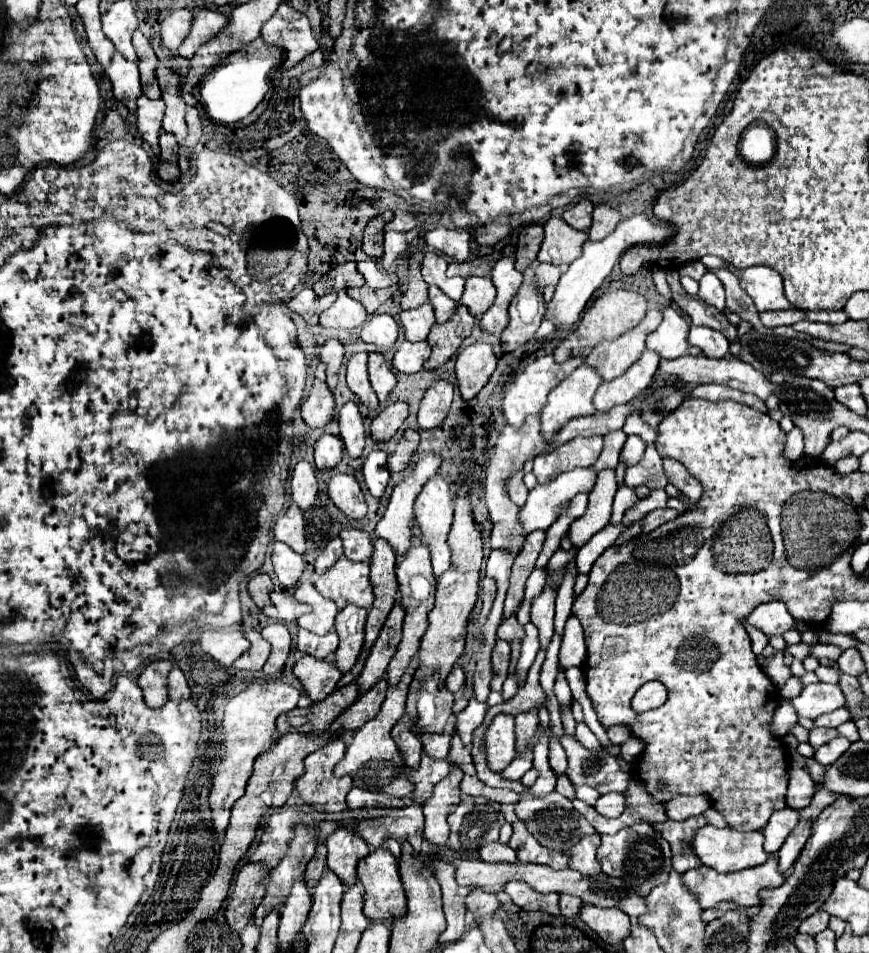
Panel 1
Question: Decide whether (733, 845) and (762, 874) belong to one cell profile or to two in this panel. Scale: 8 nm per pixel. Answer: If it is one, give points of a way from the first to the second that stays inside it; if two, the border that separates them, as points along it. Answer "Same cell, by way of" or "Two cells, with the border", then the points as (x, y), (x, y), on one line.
Two cells, with the border (702, 864), (727, 874), (762, 865), (767, 861), (770, 854)

